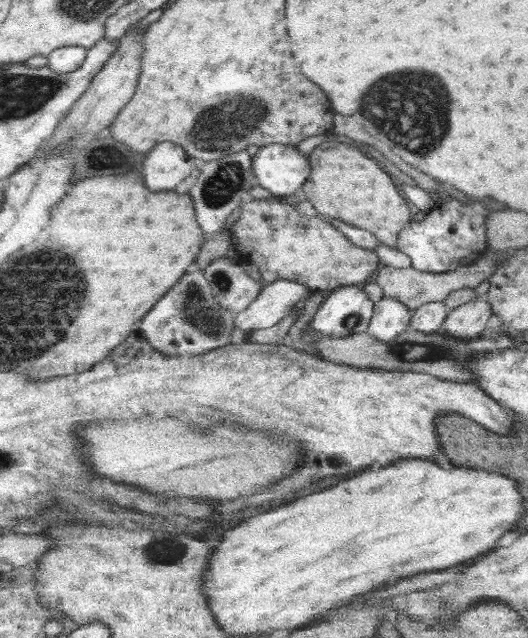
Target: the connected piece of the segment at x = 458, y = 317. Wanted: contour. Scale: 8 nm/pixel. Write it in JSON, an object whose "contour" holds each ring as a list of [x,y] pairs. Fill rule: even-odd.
{"contour":[[[476,298],[450,311],[443,328],[447,329],[449,334],[455,334],[457,338],[481,336],[480,333],[486,327],[486,322],[492,313],[487,301]]]}

